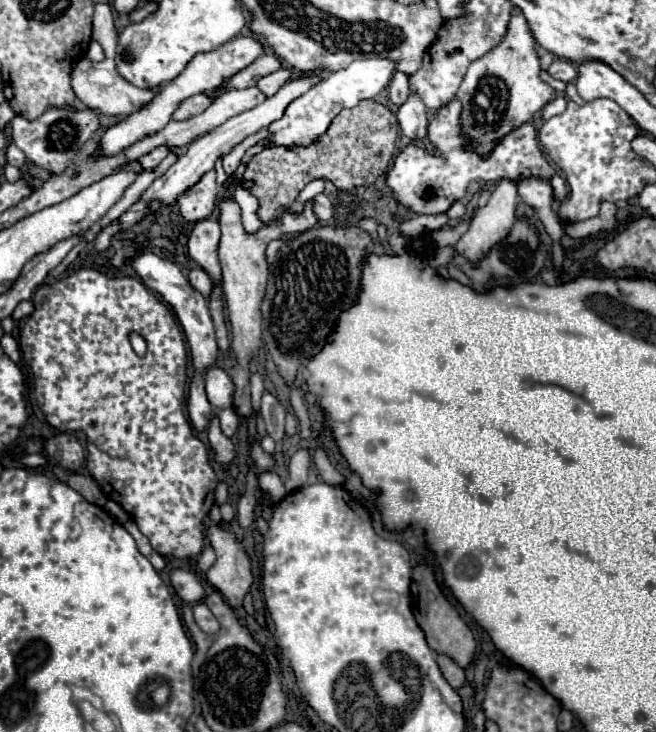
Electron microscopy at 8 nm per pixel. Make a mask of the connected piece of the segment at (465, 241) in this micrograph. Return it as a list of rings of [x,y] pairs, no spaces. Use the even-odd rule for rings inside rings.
[[[500,181],[496,191],[492,193],[492,197],[488,199],[488,203],[480,209],[476,209],[472,221],[470,221],[470,229],[460,237],[460,241],[454,247],[444,247],[444,249],[436,249],[434,255],[430,257],[430,265],[434,269],[438,267],[448,267],[448,263],[454,261],[454,255],[462,255],[464,259],[468,259],[472,265],[476,265],[480,259],[484,259],[488,255],[488,249],[492,249],[492,245],[500,243],[506,235],[508,229],[512,229],[514,221],[516,221],[516,205],[518,205],[518,191],[516,191],[516,183],[514,181]]]

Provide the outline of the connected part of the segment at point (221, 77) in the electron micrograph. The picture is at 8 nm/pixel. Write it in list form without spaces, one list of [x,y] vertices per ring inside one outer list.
[[[234,37],[232,41],[224,43],[220,49],[214,49],[214,51],[208,51],[208,53],[198,53],[174,81],[164,83],[160,87],[156,97],[146,107],[142,107],[140,111],[132,113],[126,121],[116,123],[116,125],[112,125],[112,127],[108,127],[104,131],[104,135],[100,139],[102,145],[100,145],[98,155],[116,155],[116,153],[124,151],[126,147],[130,147],[132,143],[136,143],[138,139],[142,139],[146,135],[154,135],[156,131],[160,131],[172,119],[172,113],[176,111],[176,107],[184,99],[192,97],[196,93],[210,93],[210,91],[214,91],[216,87],[226,83],[232,75],[236,75],[238,71],[248,67],[252,61],[256,61],[262,53],[264,53],[262,45],[254,37]]]

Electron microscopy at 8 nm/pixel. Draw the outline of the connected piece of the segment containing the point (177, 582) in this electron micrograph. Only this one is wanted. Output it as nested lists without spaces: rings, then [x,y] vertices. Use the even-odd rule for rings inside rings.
[[[176,569],[170,575],[170,581],[178,593],[178,597],[186,603],[198,603],[204,599],[204,587],[200,585],[200,581],[194,577],[192,571],[184,571],[184,569]]]

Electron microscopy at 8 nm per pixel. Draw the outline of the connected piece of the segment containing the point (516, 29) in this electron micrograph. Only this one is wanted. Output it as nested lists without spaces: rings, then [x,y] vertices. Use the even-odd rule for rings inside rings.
[[[514,9],[502,43],[488,55],[476,59],[458,87],[456,97],[462,103],[460,129],[464,129],[464,137],[468,137],[468,149],[476,149],[480,157],[488,157],[492,145],[496,145],[500,137],[506,137],[512,129],[528,123],[556,95],[556,91],[540,79],[540,63],[534,45],[536,41],[526,19],[520,9]]]

